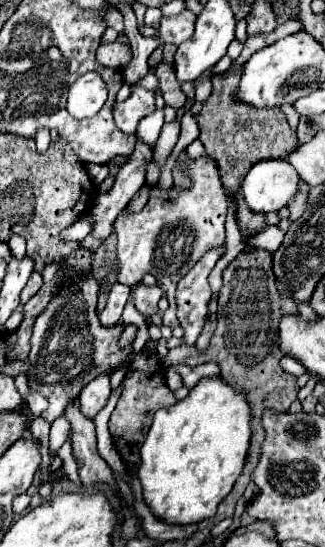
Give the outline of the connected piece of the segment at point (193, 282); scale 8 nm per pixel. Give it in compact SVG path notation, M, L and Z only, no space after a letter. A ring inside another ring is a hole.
M227 244L209 250L177 284L177 318L185 330L185 344L195 344L207 318L211 288L207 282L215 262L227 252Z

